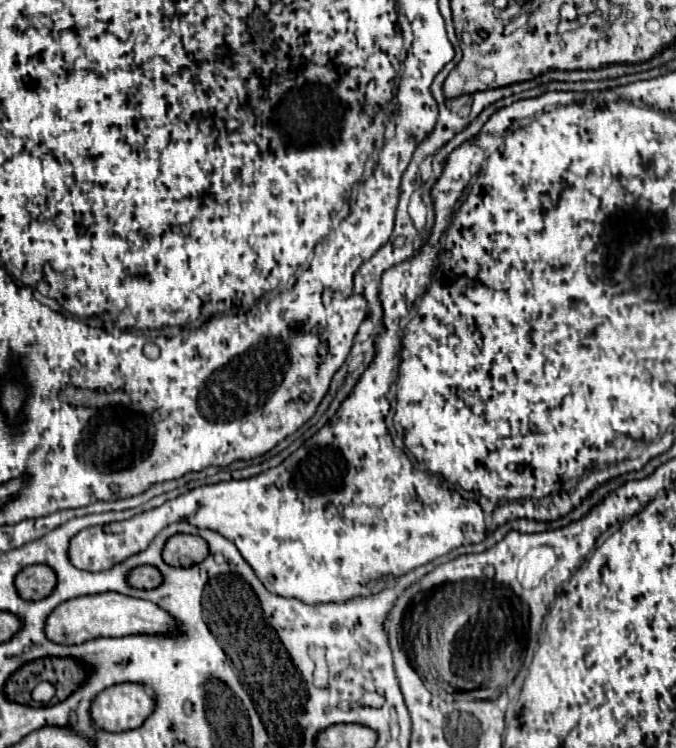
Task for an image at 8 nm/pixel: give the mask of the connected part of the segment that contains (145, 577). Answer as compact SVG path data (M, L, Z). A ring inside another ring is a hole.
M139 566L133 572L129 572L127 580L133 588L149 590L149 588L157 588L163 582L163 576L155 566Z

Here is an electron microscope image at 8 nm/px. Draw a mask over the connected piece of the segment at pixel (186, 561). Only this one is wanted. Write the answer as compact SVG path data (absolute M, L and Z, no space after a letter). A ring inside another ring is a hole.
M177 534L171 536L163 548L163 560L169 566L193 566L209 556L209 546L201 536Z

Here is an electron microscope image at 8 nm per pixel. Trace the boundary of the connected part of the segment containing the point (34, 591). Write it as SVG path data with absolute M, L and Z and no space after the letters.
M33 564L33 566L23 568L15 580L19 596L25 600L47 598L53 592L55 584L57 584L57 576L53 568L45 564Z

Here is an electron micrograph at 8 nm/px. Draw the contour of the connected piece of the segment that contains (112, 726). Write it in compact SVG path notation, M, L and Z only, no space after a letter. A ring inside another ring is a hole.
M123 682L103 690L91 706L95 724L107 732L139 728L155 710L153 692L143 684Z

